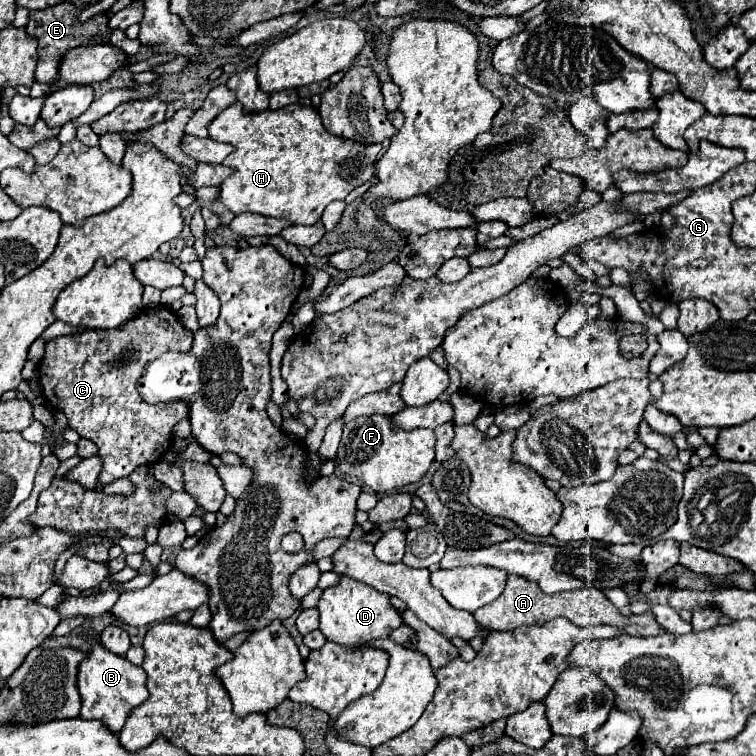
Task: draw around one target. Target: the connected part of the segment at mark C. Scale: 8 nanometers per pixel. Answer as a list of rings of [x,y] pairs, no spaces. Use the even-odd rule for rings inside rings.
[[[158,306],[128,320],[122,328],[116,330],[86,330],[82,334],[58,336],[46,342],[44,358],[38,362],[38,380],[42,386],[42,394],[52,408],[64,412],[64,416],[68,418],[68,426],[74,428],[80,438],[88,438],[98,446],[98,454],[104,460],[98,478],[102,486],[130,476],[140,466],[152,466],[170,450],[172,428],[182,418],[188,418],[188,404],[180,400],[170,404],[146,404],[136,390],[136,380],[140,378],[140,366],[144,366],[144,362],[150,362],[168,350],[188,352],[192,348],[192,340],[194,334],[182,326],[172,308]]]

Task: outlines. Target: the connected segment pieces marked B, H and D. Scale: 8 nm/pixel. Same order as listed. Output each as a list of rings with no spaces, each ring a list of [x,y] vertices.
[[[96,642],[92,646],[92,652],[86,656],[86,660],[80,662],[78,690],[82,696],[80,718],[82,720],[100,720],[114,734],[118,734],[122,730],[132,708],[144,704],[148,698],[144,670],[140,666],[130,664],[126,658],[104,650],[100,646],[100,642]]]
[[[232,104],[208,126],[210,138],[218,142],[228,142],[234,146],[234,152],[224,160],[226,166],[232,166],[234,172],[220,186],[222,204],[238,214],[254,212],[272,218],[286,218],[292,224],[314,224],[320,220],[324,208],[334,200],[344,200],[356,186],[374,178],[374,164],[378,160],[380,144],[364,146],[360,142],[332,136],[320,120],[320,114],[312,106],[292,104],[280,110],[264,110],[260,114],[244,114],[240,104]]]
[[[342,576],[338,586],[326,588],[320,602],[320,632],[326,636],[328,642],[336,642],[346,648],[360,648],[368,646],[376,638],[388,638],[398,626],[402,626],[400,612],[390,604],[386,594],[356,582],[354,578]]]

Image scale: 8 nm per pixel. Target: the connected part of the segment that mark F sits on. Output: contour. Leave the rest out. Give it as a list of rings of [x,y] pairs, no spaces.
[[[384,414],[358,416],[344,424],[338,448],[340,470],[344,474],[356,476],[364,486],[372,488],[374,492],[380,494],[394,492],[402,486],[418,482],[426,474],[426,470],[434,462],[434,444],[436,444],[434,430],[422,428],[408,432],[398,428],[396,424],[392,426],[390,418]]]

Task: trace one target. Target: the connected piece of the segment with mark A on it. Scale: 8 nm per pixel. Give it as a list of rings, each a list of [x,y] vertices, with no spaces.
[[[510,574],[500,598],[490,602],[488,606],[482,606],[474,612],[474,618],[478,624],[488,626],[490,630],[516,630],[520,626],[528,624],[544,624],[552,618],[564,616],[576,626],[598,626],[598,624],[610,624],[610,626],[624,626],[628,634],[632,636],[656,636],[662,634],[664,628],[654,620],[650,612],[644,612],[640,616],[622,616],[618,608],[598,590],[598,588],[576,588],[568,592],[556,592],[556,594],[544,594],[534,582],[524,577]]]

